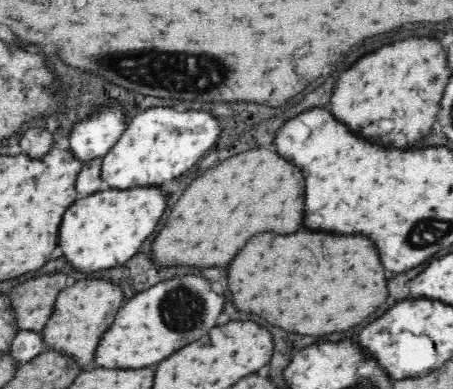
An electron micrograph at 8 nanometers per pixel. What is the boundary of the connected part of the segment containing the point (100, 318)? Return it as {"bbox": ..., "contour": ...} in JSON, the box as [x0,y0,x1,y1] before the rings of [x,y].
{"bbox":[41,279,123,367],"contour":[[[109,279],[81,280],[75,285],[69,283],[69,287],[59,291],[54,310],[41,331],[44,345],[66,353],[81,367],[85,367],[93,359],[101,335],[115,321],[115,315],[121,309],[121,305],[123,305],[123,291]]]}

